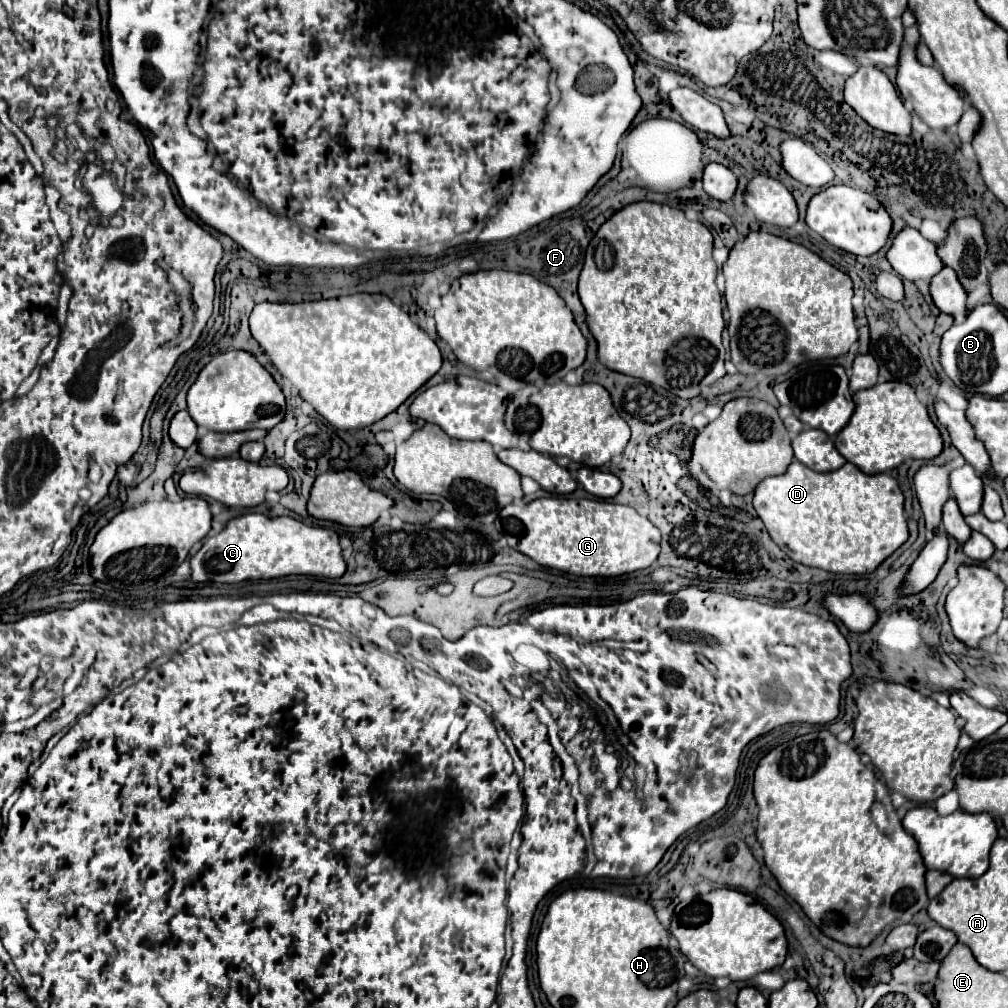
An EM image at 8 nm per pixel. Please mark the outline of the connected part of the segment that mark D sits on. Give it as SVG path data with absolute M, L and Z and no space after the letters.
M795 460L785 474L757 484L753 508L789 558L837 574L873 572L909 538L897 480L889 474L867 476L849 462L835 472L819 474Z

